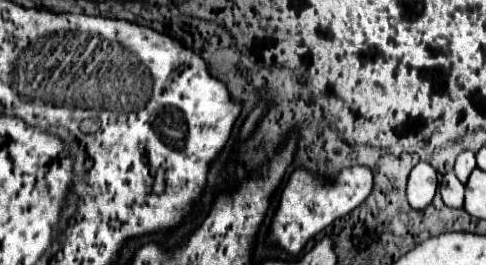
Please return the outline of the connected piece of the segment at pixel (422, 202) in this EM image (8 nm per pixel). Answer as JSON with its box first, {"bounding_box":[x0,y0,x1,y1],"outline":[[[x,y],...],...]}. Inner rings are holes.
{"bounding_box":[408,162,438,210],"outline":[[[420,162],[414,166],[414,170],[410,172],[408,178],[408,202],[412,208],[422,210],[426,208],[436,194],[438,188],[438,178],[436,178],[436,170],[428,164],[428,162]]]}

